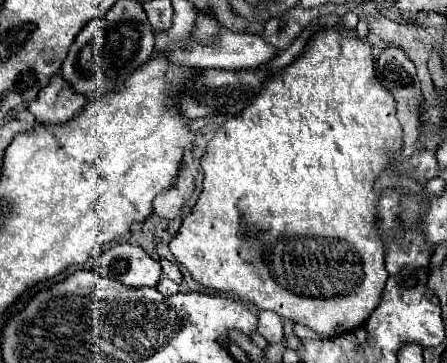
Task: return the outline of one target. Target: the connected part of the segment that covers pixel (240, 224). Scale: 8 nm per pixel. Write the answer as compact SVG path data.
M321 28L305 48L299 60L291 66L283 68L277 76L271 76L265 82L261 94L233 120L225 122L225 134L215 136L209 142L209 152L201 158L201 166L205 172L203 192L189 216L185 216L179 234L171 240L169 248L177 262L181 262L191 278L205 288L213 288L219 292L235 294L245 302L257 306L257 310L275 310L285 320L295 320L297 324L305 324L313 328L321 336L335 336L337 330L347 332L363 326L369 320L371 312L377 308L381 300L381 292L389 278L385 270L385 244L381 234L377 232L377 202L379 194L373 188L375 178L393 164L395 154L403 148L403 128L395 116L395 100L393 96L381 88L373 78L373 56L371 46L355 36L355 32L345 32L343 28Z

